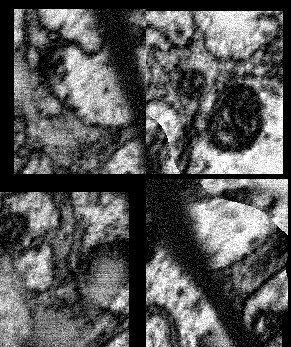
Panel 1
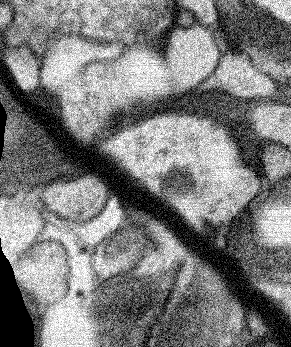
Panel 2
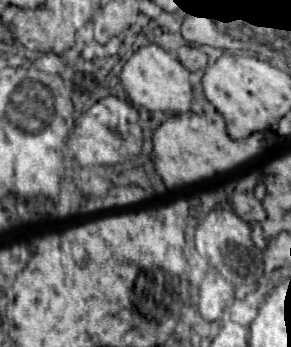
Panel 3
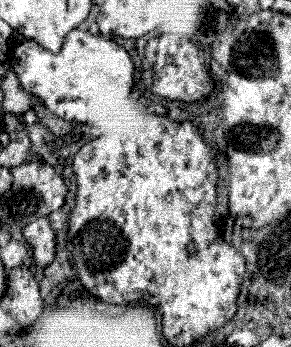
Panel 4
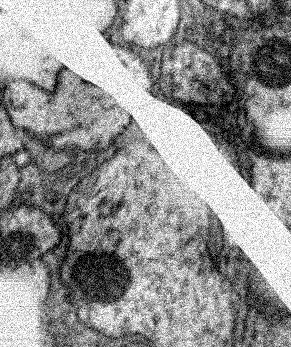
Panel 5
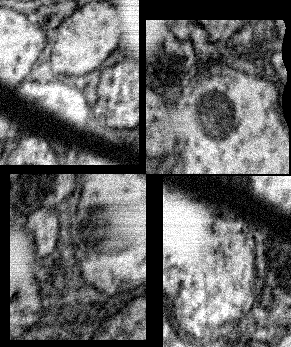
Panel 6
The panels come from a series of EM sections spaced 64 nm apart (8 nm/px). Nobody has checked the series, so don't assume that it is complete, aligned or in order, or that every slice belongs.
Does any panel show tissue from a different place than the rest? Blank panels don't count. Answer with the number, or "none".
2

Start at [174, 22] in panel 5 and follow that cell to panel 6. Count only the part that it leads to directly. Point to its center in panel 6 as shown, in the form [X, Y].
[85, 39]

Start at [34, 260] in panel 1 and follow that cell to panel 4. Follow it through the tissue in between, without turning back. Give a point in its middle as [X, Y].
[38, 236]

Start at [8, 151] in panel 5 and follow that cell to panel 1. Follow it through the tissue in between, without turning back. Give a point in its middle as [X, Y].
[48, 106]

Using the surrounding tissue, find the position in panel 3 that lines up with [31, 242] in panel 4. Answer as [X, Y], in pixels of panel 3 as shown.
[224, 296]

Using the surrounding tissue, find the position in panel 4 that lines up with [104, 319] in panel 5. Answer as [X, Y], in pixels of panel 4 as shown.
[103, 287]

